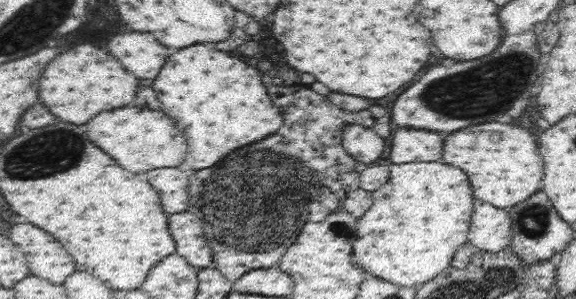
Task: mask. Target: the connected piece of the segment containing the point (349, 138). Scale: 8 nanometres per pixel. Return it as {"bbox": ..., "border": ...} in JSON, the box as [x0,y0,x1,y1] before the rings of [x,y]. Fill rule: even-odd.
{"bbox":[342,125,385,166],"border":[[[347,125],[342,132],[342,146],[348,155],[365,166],[379,160],[385,152],[385,140],[372,128]]]}

